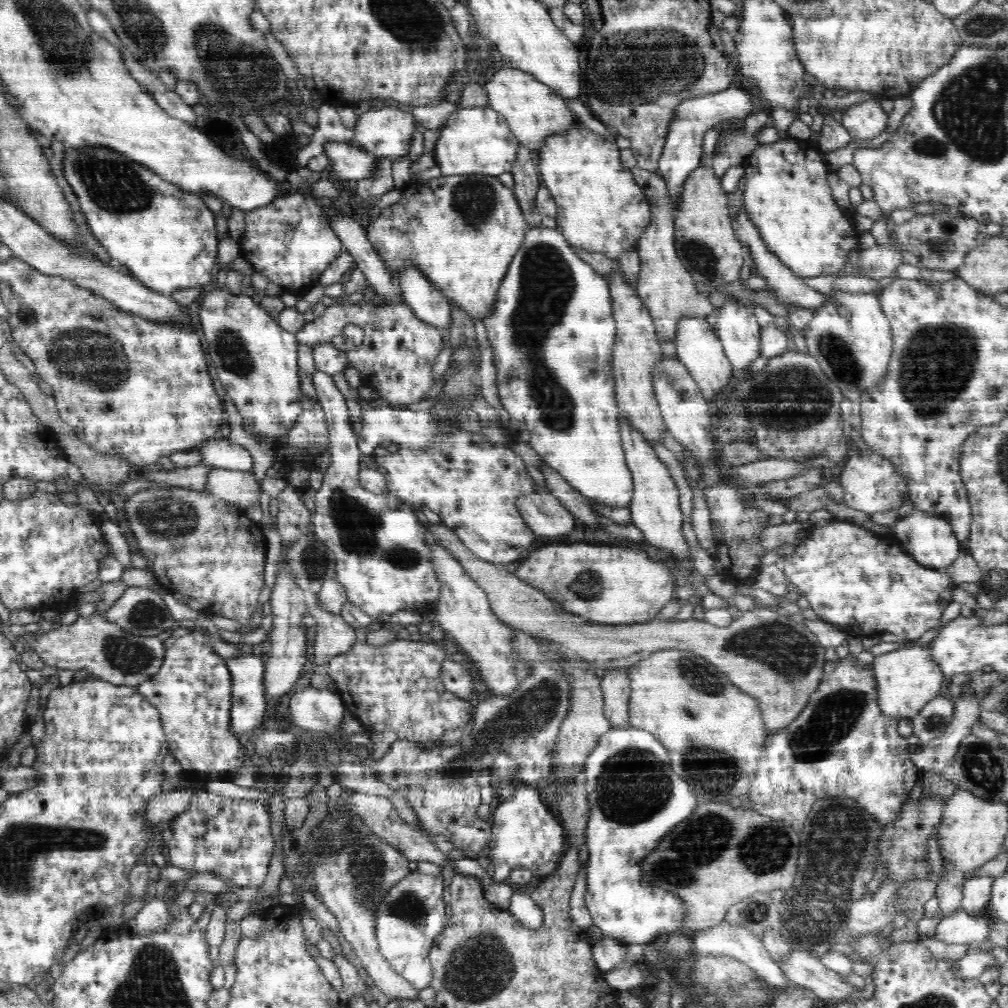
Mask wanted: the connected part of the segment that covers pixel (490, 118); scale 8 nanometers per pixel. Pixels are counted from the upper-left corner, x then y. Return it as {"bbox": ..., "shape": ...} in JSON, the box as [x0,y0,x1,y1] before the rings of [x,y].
{"bbox":[434,107,521,177],"shape":[[[459,107],[441,128],[442,133],[434,146],[436,165],[442,176],[484,174],[499,177],[510,173],[521,143],[514,137],[506,120],[488,108]]]}

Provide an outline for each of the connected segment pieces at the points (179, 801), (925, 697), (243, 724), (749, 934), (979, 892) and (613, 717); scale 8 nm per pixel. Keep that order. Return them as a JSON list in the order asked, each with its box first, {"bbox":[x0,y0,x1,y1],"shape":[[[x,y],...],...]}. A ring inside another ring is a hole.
[{"bbox":[146,790,194,826],"shape":[[[173,790],[156,794],[146,806],[146,825],[156,826],[159,822],[169,822],[190,807],[194,791]]]},{"bbox":[872,644,946,720],"shape":[[[910,644],[888,654],[880,654],[872,666],[878,705],[886,716],[898,719],[910,720],[918,715],[927,702],[940,695],[940,686],[946,677],[932,659],[928,645]]]},{"bbox":[226,652,266,738],"shape":[[[240,652],[238,657],[226,659],[230,675],[232,675],[232,735],[236,738],[260,728],[266,712],[266,694],[264,671],[266,664],[258,656]]]},{"bbox":[693,921,790,992],"shape":[[[722,921],[712,928],[695,932],[693,945],[700,955],[729,956],[743,962],[756,972],[760,980],[777,992],[788,990],[786,984],[790,980],[787,980],[785,972],[779,967],[776,960],[770,956],[770,953],[763,945],[762,938],[754,934],[748,927],[732,925],[728,921]]]},{"bbox":[960,876,994,915],"shape":[[[978,876],[968,879],[963,884],[960,909],[969,915],[985,913],[991,900],[991,886],[994,879],[990,876]]]},{"bbox":[601,668,631,727],"shape":[[[628,668],[608,670],[601,678],[601,687],[602,693],[604,693],[605,716],[612,727],[630,725],[628,702],[631,688]]]}]

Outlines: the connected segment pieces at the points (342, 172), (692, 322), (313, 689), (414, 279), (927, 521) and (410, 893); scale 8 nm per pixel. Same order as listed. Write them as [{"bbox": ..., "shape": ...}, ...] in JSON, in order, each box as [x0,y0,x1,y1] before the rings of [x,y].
[{"bbox":[323,142,379,182],"shape":[[[326,142],[323,148],[333,172],[341,179],[358,182],[376,174],[379,158],[353,143]]]},{"bbox":[673,316,734,404],"shape":[[[683,316],[676,329],[673,343],[677,346],[677,358],[682,364],[686,365],[690,376],[700,387],[702,395],[706,397],[708,402],[715,404],[717,394],[732,380],[734,368],[725,355],[722,343],[718,335],[714,333],[714,329],[710,327],[706,319]]]},{"bbox":[289,684,345,733],"shape":[[[310,684],[289,695],[293,725],[306,731],[334,733],[344,720],[345,706],[336,692]]]},{"bbox":[397,265,452,332],"shape":[[[406,265],[397,274],[403,302],[420,320],[434,325],[443,332],[449,330],[452,320],[451,303],[432,281],[416,269],[414,265]]]},{"bbox":[893,510,962,570],"shape":[[[913,510],[899,517],[894,523],[893,535],[899,539],[899,545],[918,564],[932,569],[944,570],[962,554],[962,546],[952,530],[951,524],[943,518]]]},{"bbox":[376,871,447,989],"shape":[[[418,871],[404,876],[396,886],[388,890],[380,906],[376,908],[376,940],[381,955],[390,963],[392,970],[409,981],[414,989],[428,988],[432,982],[432,965],[429,952],[436,936],[447,925],[446,904],[442,895],[444,879],[442,875],[432,876]]]}]

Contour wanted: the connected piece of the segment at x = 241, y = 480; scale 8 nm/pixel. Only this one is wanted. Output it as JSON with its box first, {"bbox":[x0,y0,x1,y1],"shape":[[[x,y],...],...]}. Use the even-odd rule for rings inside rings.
{"bbox":[206,467,261,512],"shape":[[[214,467],[208,474],[206,490],[244,512],[252,504],[259,504],[261,489],[252,470],[224,470]]]}

